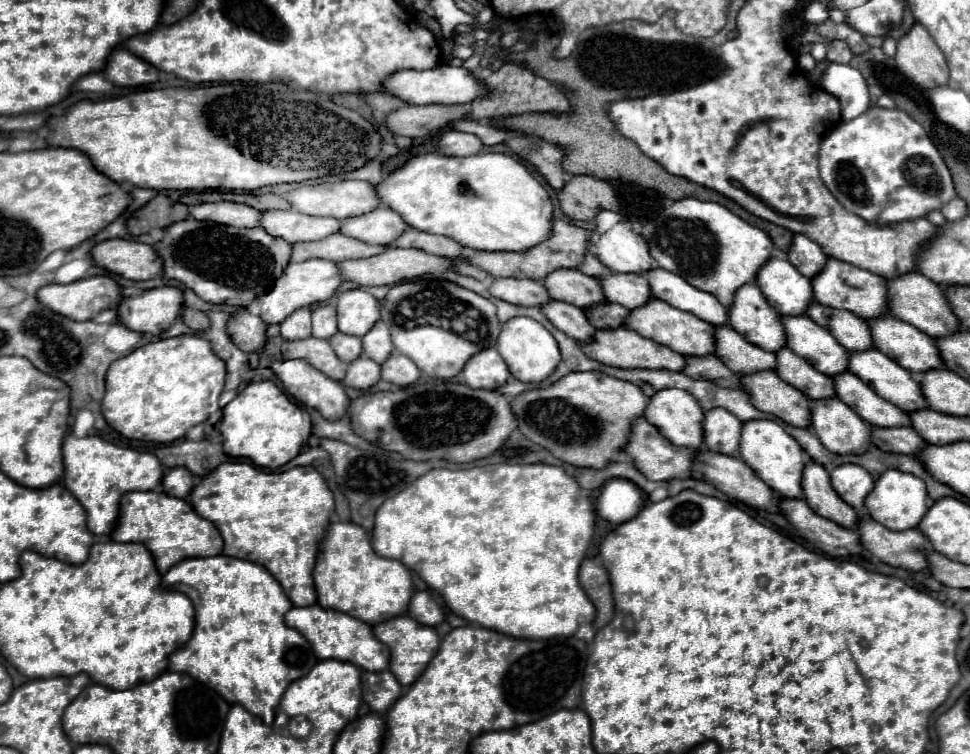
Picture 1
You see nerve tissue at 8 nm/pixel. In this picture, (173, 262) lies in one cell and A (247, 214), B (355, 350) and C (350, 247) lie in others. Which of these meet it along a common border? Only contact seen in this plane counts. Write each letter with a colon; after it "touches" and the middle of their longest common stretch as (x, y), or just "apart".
A: touches (224, 224)
B: apart
C: touches (291, 252)

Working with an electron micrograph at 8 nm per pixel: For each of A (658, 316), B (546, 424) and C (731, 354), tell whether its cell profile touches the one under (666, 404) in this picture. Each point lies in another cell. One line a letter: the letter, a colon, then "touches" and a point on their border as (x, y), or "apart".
A: apart
B: touches (647, 405)
C: apart

